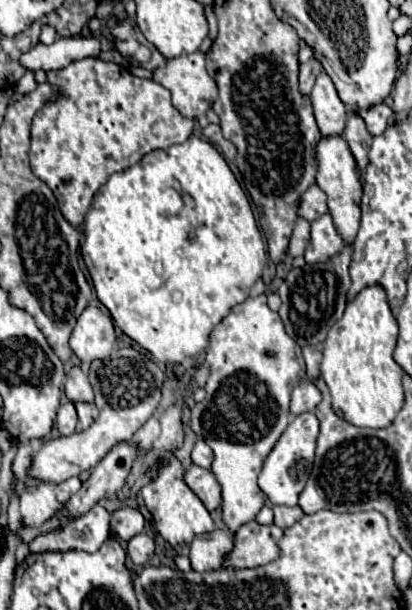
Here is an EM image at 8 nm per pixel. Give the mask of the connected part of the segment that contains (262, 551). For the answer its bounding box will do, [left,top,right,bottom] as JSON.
[226,522,282,568]

